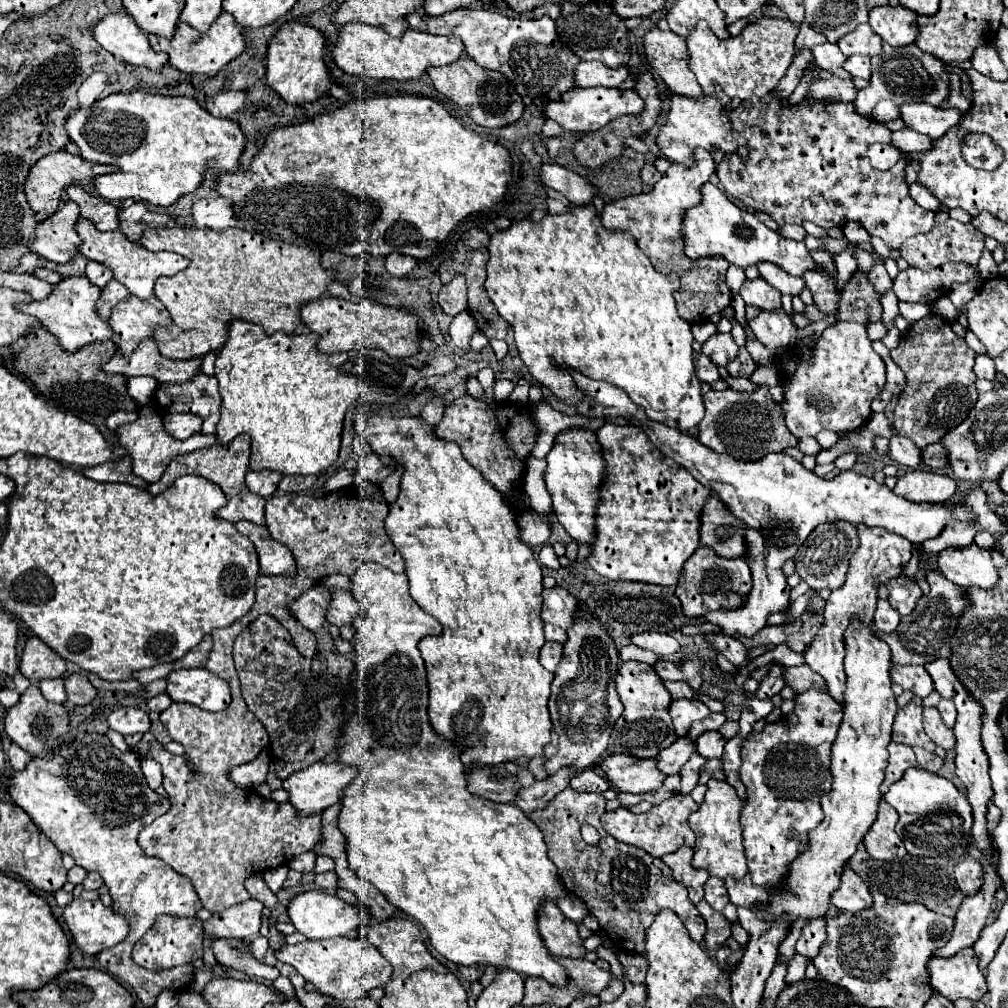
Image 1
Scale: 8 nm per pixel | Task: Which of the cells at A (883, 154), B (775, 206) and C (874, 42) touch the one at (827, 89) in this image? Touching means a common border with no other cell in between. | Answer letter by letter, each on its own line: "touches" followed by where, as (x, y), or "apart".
A: apart
B: touches (827, 100)
C: apart

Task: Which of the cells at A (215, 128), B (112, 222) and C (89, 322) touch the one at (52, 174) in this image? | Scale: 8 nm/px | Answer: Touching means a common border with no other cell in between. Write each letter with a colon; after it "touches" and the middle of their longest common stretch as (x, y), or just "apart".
A: touches (100, 163)
B: touches (67, 188)
C: apart

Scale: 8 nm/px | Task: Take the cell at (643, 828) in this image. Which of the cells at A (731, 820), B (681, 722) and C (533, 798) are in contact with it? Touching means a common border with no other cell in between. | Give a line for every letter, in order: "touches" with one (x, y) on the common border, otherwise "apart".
A: touches (691, 827)
B: apart
C: apart

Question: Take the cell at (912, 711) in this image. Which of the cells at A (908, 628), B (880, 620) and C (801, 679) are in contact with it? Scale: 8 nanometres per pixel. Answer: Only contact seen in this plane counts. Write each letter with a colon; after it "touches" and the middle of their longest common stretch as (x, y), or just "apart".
A: apart
B: apart
C: apart

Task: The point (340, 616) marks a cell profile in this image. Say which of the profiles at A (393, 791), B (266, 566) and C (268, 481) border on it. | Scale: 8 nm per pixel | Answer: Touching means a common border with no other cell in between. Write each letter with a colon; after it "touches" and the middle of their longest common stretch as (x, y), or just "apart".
A: touches (357, 603)
B: apart
C: apart

